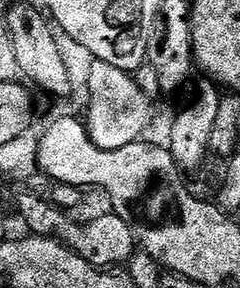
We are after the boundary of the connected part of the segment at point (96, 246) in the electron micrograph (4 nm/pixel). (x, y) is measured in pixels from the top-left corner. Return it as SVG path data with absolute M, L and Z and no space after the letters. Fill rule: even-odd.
M21 191L17 197L17 209L34 236L56 238L64 247L81 256L90 267L119 269L127 265L137 250L135 231L120 215L111 214L97 221L76 222L68 212L62 211L44 196Z

